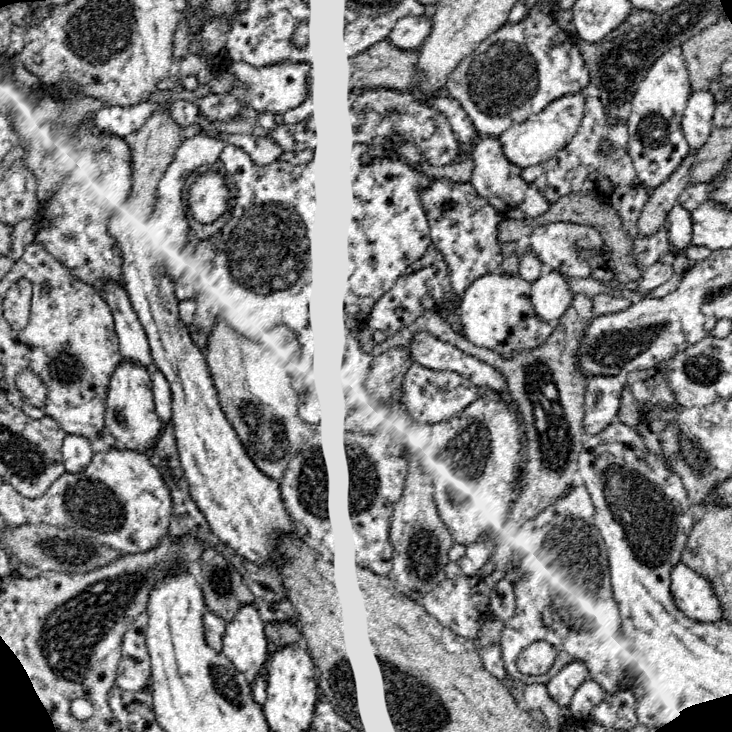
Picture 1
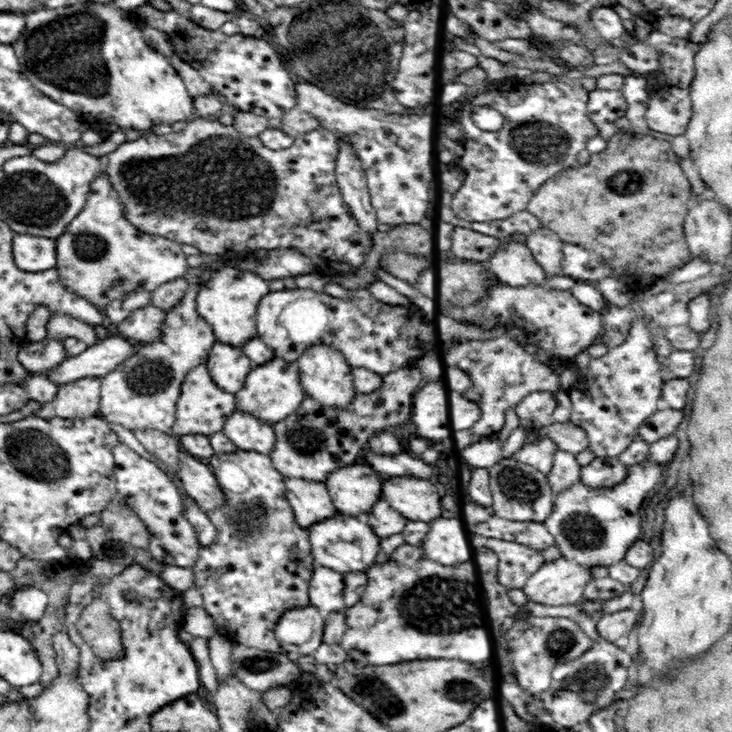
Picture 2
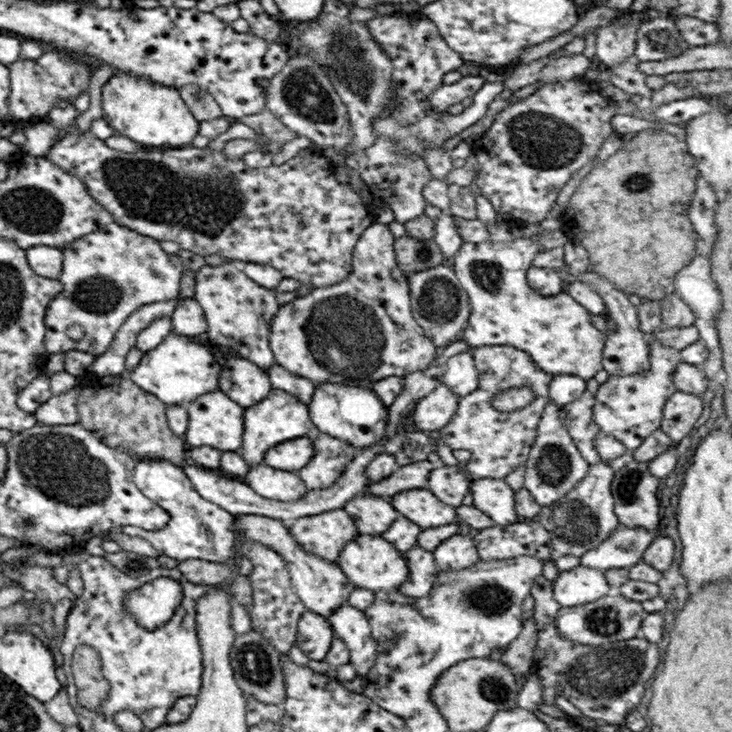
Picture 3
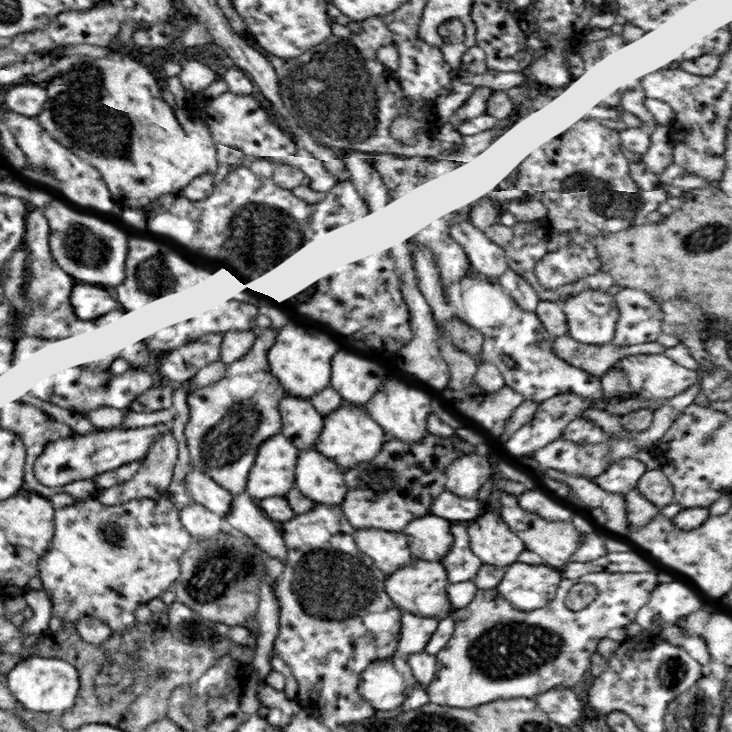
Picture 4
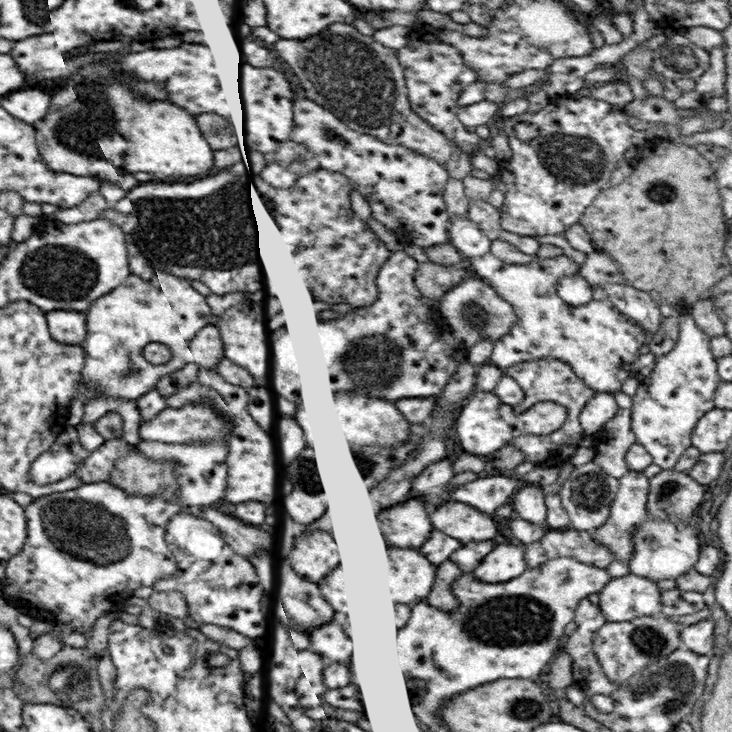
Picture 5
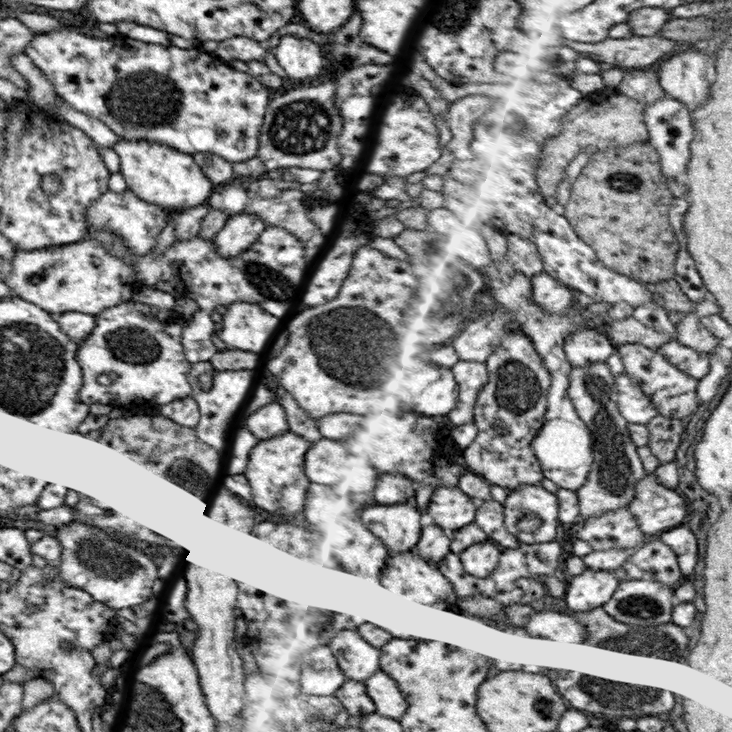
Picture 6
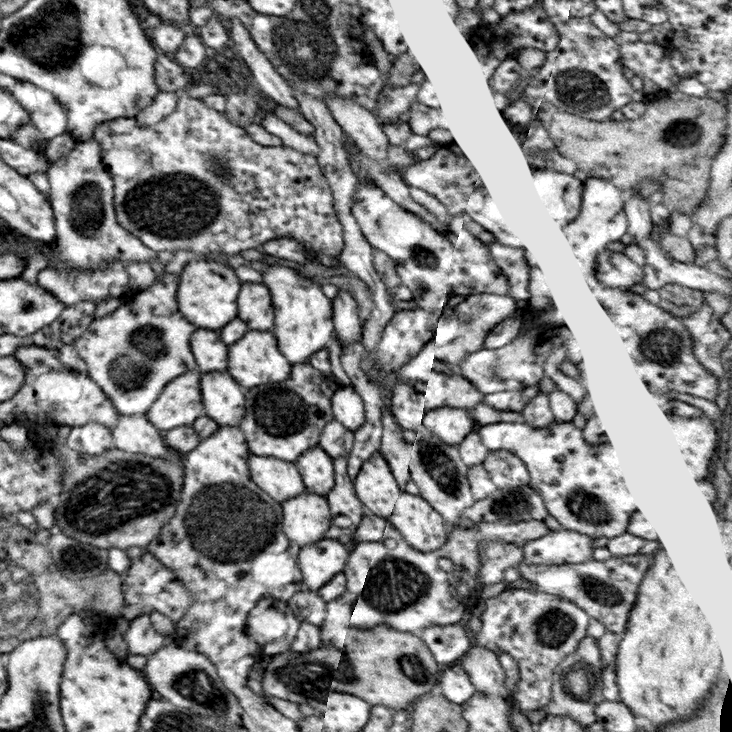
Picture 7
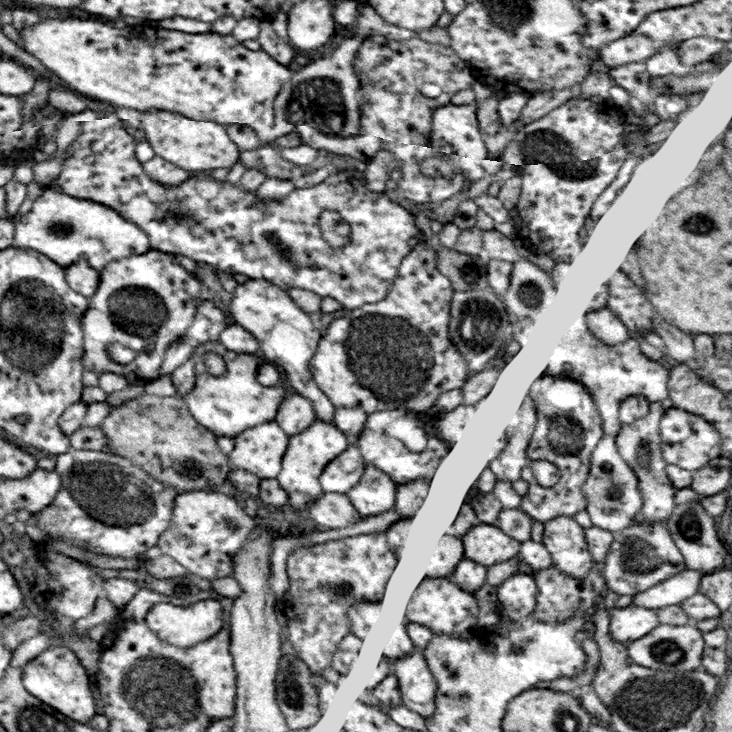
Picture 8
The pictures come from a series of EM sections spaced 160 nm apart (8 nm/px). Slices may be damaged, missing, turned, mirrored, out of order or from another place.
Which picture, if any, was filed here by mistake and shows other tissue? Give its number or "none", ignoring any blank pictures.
1

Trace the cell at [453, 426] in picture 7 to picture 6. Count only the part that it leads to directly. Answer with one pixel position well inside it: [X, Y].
[526, 499]

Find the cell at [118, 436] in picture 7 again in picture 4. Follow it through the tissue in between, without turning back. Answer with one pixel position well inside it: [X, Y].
[245, 516]

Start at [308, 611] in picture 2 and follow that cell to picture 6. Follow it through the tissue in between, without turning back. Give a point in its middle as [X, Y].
[320, 677]

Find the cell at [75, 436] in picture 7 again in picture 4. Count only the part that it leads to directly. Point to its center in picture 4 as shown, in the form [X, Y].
[201, 524]

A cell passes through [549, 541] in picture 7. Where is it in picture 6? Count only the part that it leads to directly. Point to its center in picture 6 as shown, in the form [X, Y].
[589, 591]

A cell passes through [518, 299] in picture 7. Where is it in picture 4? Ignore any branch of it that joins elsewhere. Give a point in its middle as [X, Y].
[597, 359]

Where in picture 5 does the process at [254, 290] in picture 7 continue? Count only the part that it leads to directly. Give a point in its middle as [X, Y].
[394, 350]

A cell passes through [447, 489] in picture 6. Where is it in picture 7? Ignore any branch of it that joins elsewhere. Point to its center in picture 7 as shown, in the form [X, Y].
[375, 486]

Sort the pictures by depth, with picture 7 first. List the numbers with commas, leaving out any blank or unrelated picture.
7, 4, 2, 5, 3, 8, 6

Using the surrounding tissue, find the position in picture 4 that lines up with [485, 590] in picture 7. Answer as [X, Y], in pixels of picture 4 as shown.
[598, 644]

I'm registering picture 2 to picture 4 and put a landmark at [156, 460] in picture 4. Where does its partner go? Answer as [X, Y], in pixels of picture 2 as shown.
[82, 388]

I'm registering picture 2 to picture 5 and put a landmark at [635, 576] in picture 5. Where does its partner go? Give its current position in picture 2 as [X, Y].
[556, 569]

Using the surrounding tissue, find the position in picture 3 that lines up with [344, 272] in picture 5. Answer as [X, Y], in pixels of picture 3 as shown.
[328, 247]

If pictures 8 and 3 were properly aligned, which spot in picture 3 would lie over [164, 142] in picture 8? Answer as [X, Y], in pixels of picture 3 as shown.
[126, 122]

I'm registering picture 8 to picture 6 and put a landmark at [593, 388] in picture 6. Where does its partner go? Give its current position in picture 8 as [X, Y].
[639, 431]

